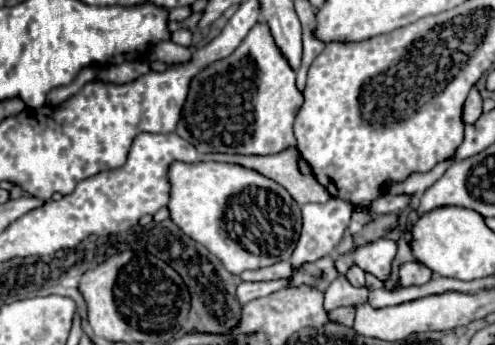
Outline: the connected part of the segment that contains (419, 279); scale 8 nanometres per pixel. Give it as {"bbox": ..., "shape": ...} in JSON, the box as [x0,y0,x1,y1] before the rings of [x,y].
{"bbox":[399,263,431,287],"shape":[[[405,263],[405,265],[401,265],[399,275],[401,275],[403,287],[423,285],[431,279],[431,269],[427,269],[425,265],[419,265],[419,263]]]}

